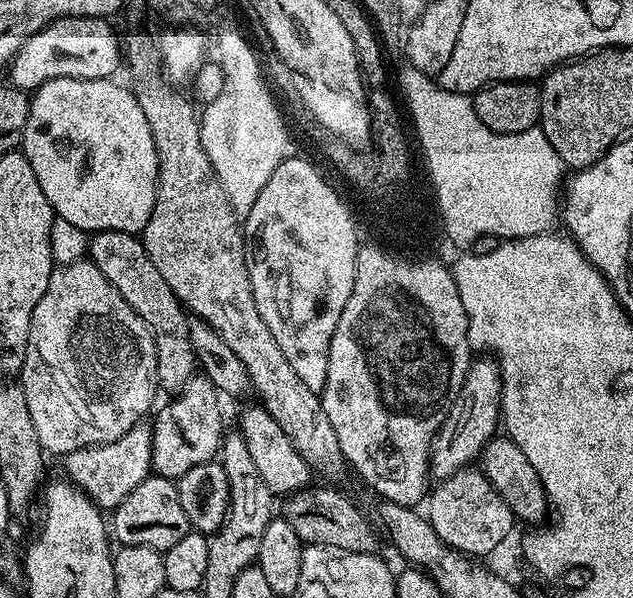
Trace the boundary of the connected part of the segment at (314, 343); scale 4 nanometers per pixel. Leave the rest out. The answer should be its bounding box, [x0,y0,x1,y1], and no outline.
[242,155,360,394]

